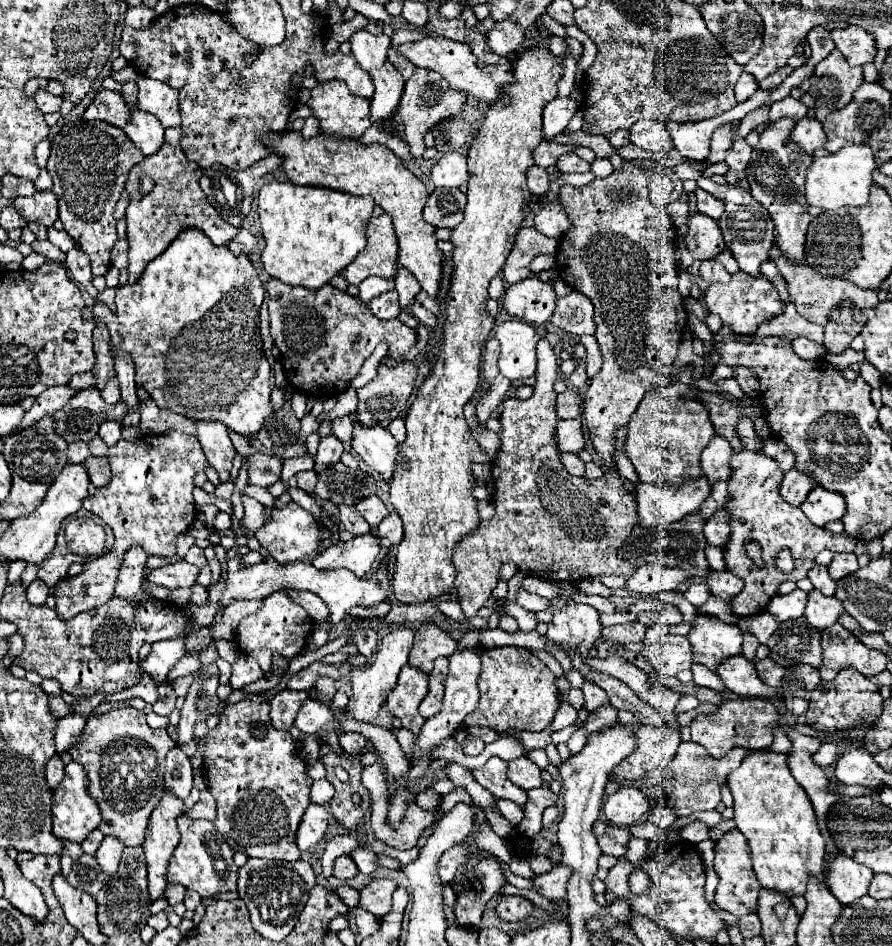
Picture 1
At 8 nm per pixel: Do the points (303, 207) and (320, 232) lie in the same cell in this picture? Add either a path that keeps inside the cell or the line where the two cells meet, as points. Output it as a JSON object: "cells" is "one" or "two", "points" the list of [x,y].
{"cells":"one","points":[[317,216]]}

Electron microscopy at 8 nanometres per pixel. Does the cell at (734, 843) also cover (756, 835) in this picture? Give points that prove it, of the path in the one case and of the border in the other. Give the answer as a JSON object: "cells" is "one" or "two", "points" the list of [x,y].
{"cells":"two","points":[[735,827],[742,832],[748,841],[752,868],[761,889]]}

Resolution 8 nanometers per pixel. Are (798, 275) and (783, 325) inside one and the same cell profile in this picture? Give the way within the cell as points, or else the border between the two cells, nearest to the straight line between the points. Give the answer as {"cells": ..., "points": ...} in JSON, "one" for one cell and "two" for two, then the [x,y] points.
{"cells":"two","points":[[789,301],[796,307],[798,314],[801,314],[806,320],[809,320],[810,322],[813,322],[814,324],[823,327]]}

